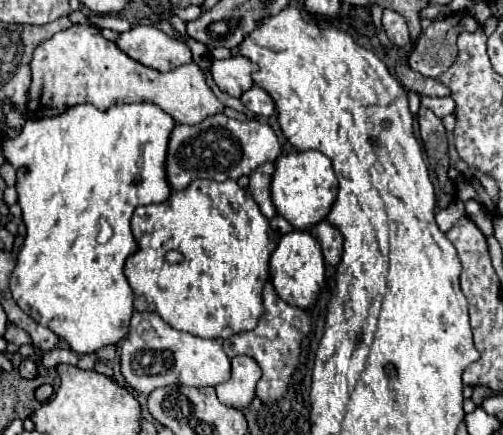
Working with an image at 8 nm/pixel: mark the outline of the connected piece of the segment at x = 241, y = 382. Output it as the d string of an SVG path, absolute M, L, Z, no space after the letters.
M235 356L231 358L231 378L215 386L217 396L227 406L243 410L253 402L259 378L261 378L261 368L253 358Z

